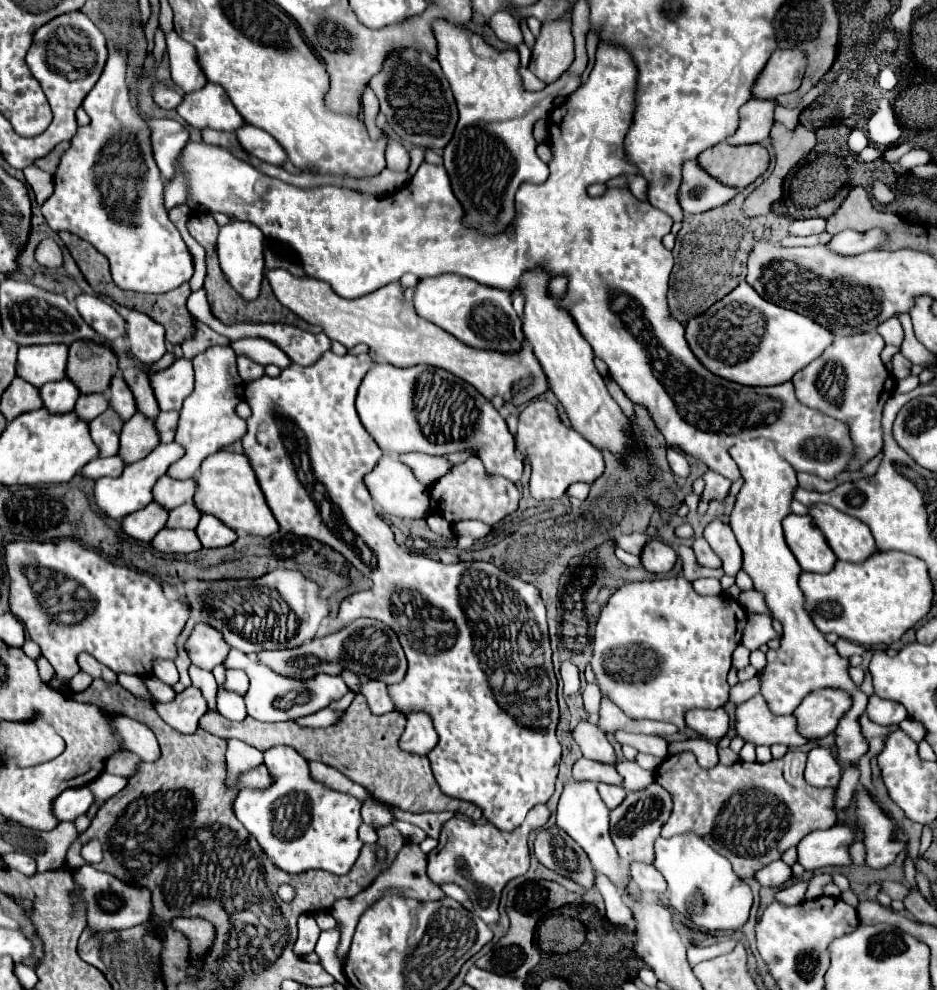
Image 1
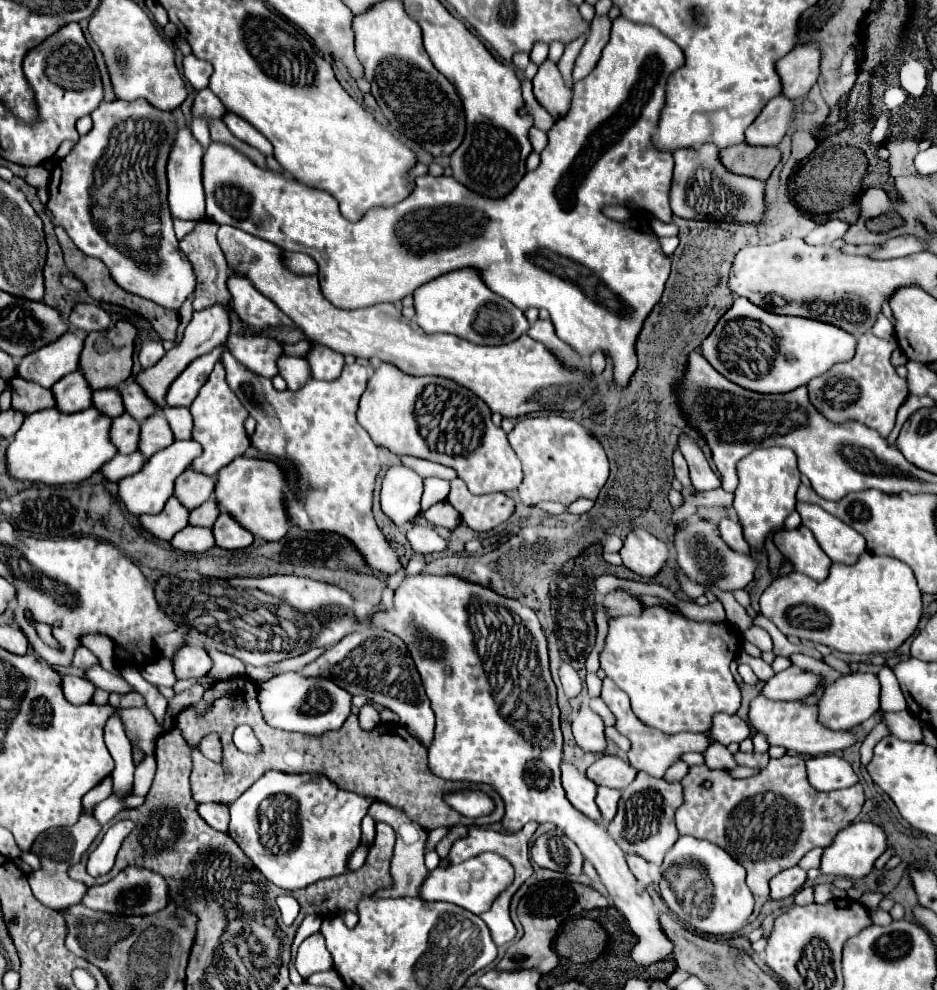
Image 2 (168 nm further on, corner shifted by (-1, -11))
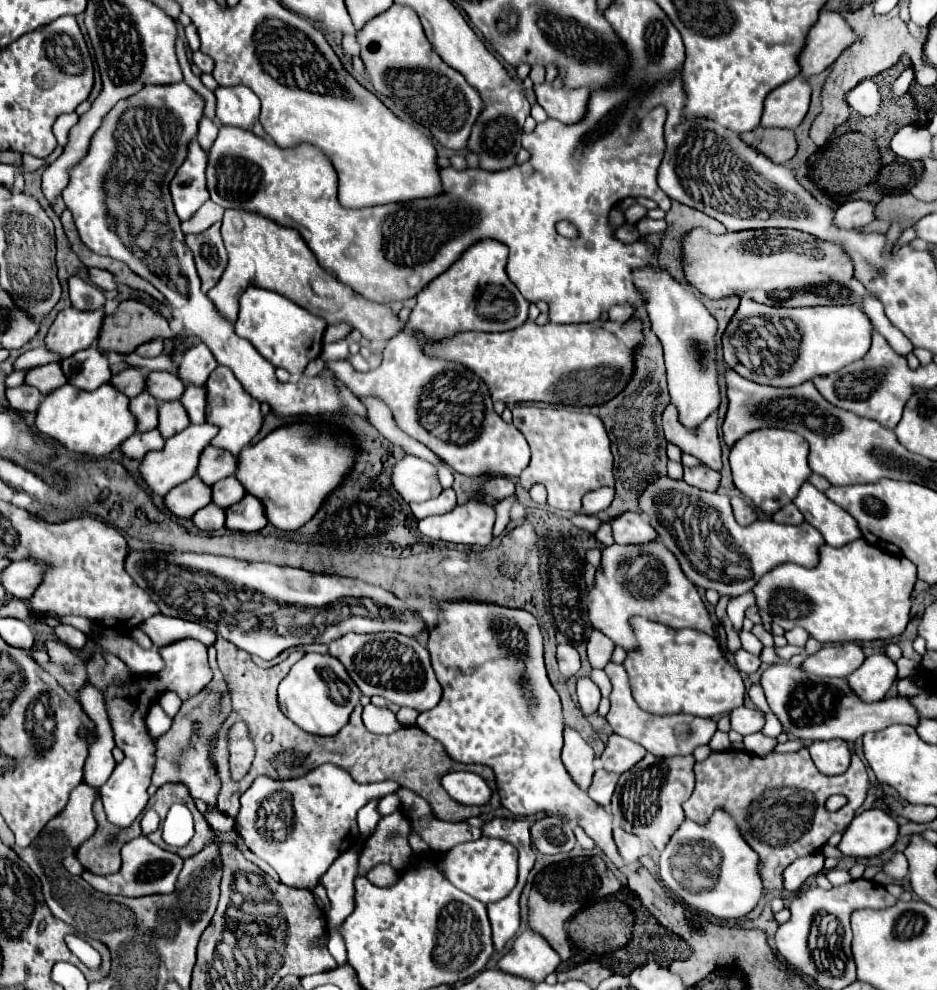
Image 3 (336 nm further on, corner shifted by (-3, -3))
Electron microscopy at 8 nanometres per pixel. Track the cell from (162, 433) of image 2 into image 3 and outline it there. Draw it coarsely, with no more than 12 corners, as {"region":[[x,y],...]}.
{"region":[[178,400],[160,402],[158,430],[170,438],[190,420]]}

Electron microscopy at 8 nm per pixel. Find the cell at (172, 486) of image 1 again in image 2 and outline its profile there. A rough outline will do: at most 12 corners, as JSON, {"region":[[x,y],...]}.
{"region":[[188,468],[174,496],[194,510],[212,498],[216,476]]}

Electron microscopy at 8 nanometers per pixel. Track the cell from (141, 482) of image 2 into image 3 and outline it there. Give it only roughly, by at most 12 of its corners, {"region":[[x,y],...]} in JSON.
{"region":[[190,424],[140,462],[158,496],[194,476],[216,426]]}

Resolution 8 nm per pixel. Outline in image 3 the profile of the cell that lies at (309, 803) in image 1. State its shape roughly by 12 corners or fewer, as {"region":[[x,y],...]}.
{"region":[[322,764],[258,776],[236,830],[312,890],[354,844],[356,814],[400,786]]}

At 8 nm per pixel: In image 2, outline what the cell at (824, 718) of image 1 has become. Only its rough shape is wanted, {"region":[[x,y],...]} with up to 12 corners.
{"region":[[876,674],[826,686],[820,722],[852,730],[880,708]]}

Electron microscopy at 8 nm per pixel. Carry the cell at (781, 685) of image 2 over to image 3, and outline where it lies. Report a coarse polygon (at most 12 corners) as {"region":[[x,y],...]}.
{"region":[[858,644],[826,646],[798,668],[846,678],[864,662]]}

